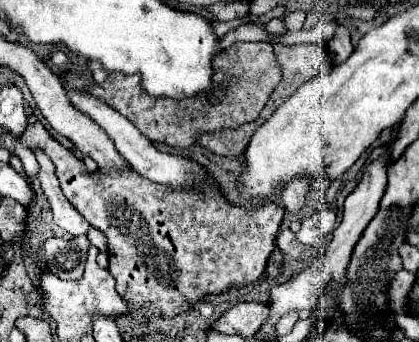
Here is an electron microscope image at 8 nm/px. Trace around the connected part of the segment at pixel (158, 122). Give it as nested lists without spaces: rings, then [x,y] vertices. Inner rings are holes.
[[[236,42],[228,50],[222,50],[214,56],[212,68],[212,88],[192,96],[190,100],[154,100],[154,96],[142,88],[138,74],[122,76],[122,72],[108,74],[102,84],[92,84],[84,88],[84,92],[94,94],[94,98],[110,104],[152,142],[162,142],[174,148],[190,148],[204,132],[238,128],[246,122],[252,122],[266,106],[270,94],[282,78],[282,68],[272,52],[270,42]],[[214,92],[218,92],[218,98],[212,98]]]

